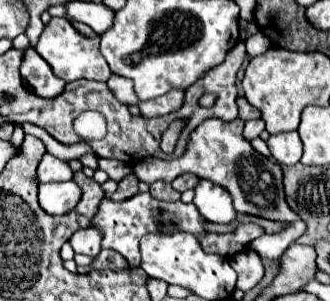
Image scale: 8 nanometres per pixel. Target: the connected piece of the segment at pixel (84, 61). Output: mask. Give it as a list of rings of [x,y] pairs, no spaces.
[[[51,17],[51,21],[45,25],[39,43],[35,51],[49,63],[51,71],[63,79],[65,83],[77,81],[77,79],[93,79],[93,81],[107,81],[111,77],[111,69],[103,55],[99,53],[99,37],[85,37],[77,33],[67,19]]]

